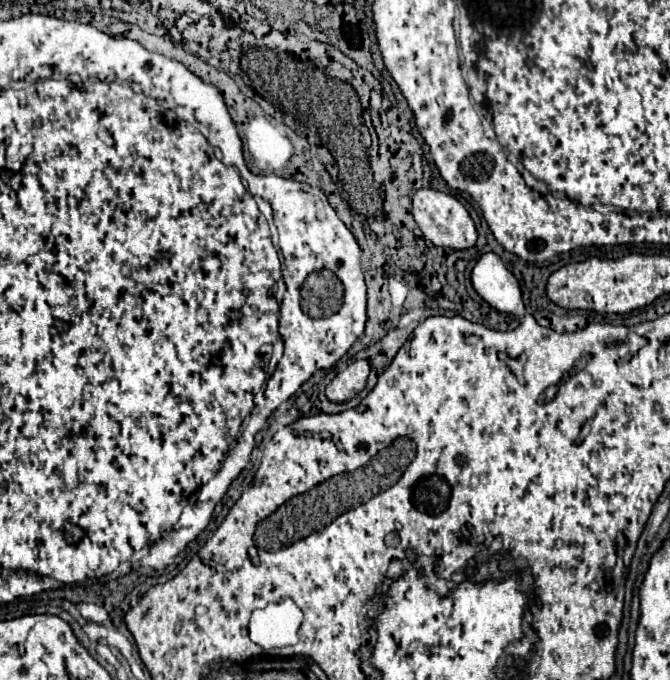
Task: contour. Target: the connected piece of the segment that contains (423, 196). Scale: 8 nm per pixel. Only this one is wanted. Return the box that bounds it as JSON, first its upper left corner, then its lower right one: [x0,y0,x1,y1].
[412,188,478,250]

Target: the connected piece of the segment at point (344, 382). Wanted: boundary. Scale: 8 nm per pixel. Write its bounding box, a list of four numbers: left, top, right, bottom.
[326,360,370,402]

